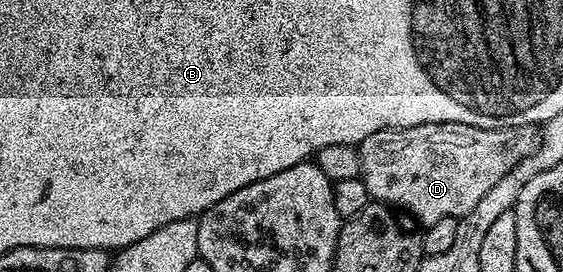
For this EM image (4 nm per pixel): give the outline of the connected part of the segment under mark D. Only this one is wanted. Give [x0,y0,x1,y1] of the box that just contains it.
[357,124,539,226]

